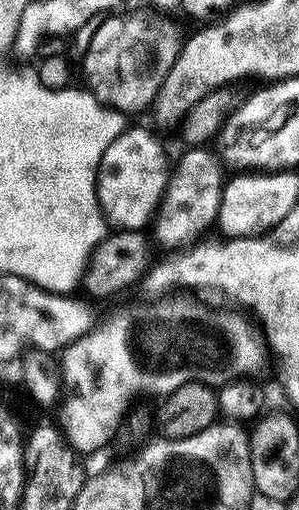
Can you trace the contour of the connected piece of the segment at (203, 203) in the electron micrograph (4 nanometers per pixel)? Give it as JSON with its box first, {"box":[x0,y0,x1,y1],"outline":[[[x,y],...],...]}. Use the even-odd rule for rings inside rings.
{"box":[153,146,225,249],"outline":[[[192,146],[180,157],[179,168],[176,171],[174,168],[168,174],[167,184],[153,219],[155,239],[161,246],[175,247],[171,249],[186,248],[192,240],[199,237],[194,235],[201,234],[218,218],[219,202],[223,196],[225,181],[219,173],[221,172],[220,160],[212,152],[211,155],[202,146]]]}

